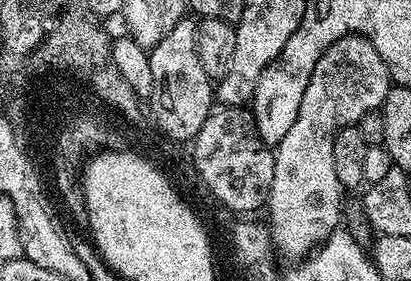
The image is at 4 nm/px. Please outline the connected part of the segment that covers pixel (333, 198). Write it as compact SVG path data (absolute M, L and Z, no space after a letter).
M339 37L323 51L315 63L315 71L311 71L307 91L303 91L295 124L283 135L273 154L275 175L271 175L267 228L278 254L304 258L337 232L342 224L343 190L335 176L335 162L331 160L335 135L343 127L357 125L368 113L378 112L390 88L387 63L366 37Z

